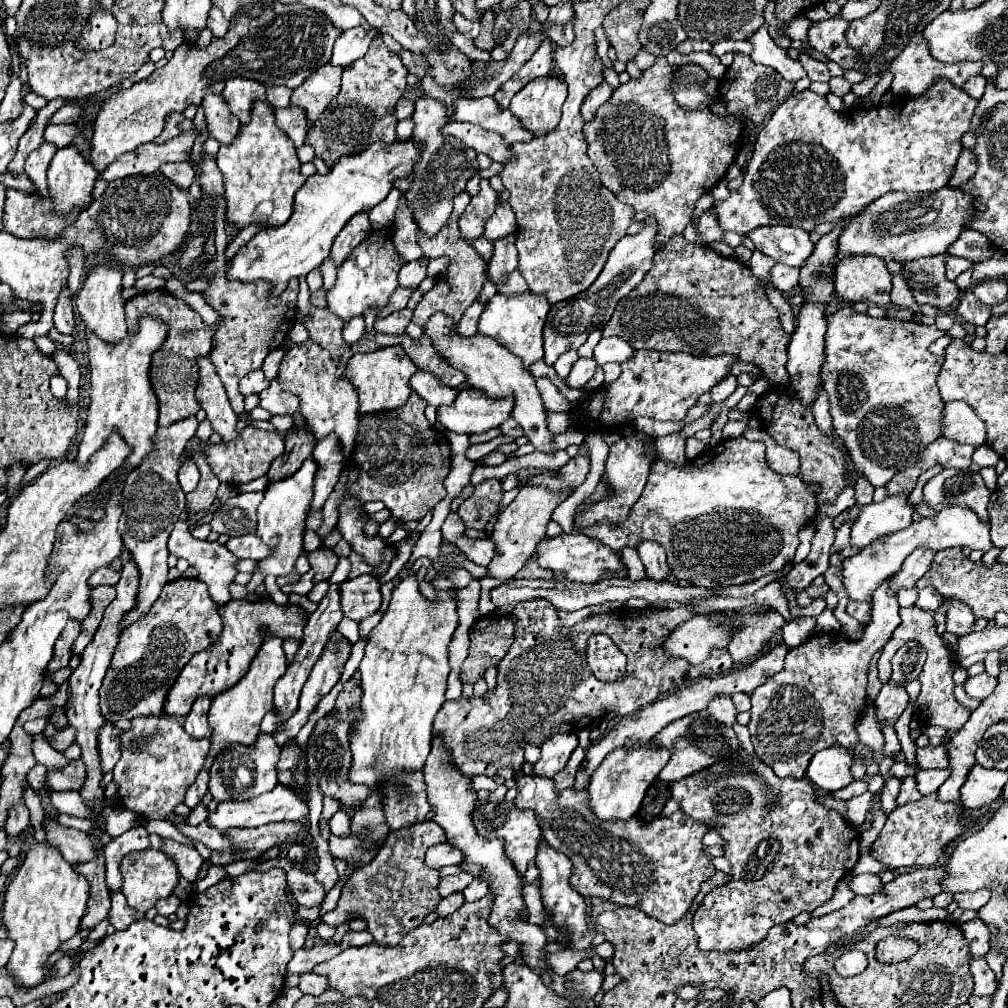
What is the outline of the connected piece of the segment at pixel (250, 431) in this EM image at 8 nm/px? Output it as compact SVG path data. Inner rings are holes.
M247 426L239 438L235 442L221 442L221 444L207 444L205 452L207 452L207 460L213 468L213 472L217 474L217 478L225 484L243 484L243 482L251 482L255 478L261 478L267 474L271 462L275 458L279 458L285 450L285 440L283 434L279 434L277 430L259 430L255 426Z

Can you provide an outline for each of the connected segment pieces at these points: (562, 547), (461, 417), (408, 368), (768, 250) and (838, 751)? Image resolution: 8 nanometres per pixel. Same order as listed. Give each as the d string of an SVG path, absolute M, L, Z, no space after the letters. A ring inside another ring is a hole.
M579 532L561 534L557 538L545 538L537 546L537 562L541 568L565 572L567 578L573 582L599 582L603 578L609 578L625 570L623 560L613 550L609 550L597 538L587 538L585 534Z
M463 388L449 406L437 408L437 420L457 434L481 434L499 428L511 414L511 402L487 398L481 390Z
M399 346L375 350L369 354L355 354L347 368L345 368L345 378L357 388L359 394L359 412L361 414L371 414L377 410L395 410L399 406L405 406L411 386L409 378L417 372L417 366L407 358L407 354Z
M763 226L751 230L747 236L753 240L759 252L771 256L775 262L795 268L801 268L813 250L809 232L803 228Z
M839 744L817 752L807 768L809 780L823 792L835 792L853 782L851 776L853 756Z

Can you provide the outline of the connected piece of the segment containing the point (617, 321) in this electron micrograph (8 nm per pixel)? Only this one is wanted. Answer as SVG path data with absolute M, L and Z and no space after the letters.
M675 236L653 256L651 270L645 274L641 284L619 302L615 314L603 328L603 336L619 336L637 350L651 348L657 352L685 352L697 356L729 354L739 362L755 364L771 384L787 384L789 380L785 364L791 336L783 330L779 310L767 300L763 286L751 274L749 266L737 258L721 256L709 246L681 242L681 236Z

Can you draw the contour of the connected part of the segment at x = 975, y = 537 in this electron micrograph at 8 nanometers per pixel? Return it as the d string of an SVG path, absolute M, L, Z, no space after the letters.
M951 506L949 510L941 510L933 518L923 518L921 522L913 522L903 532L881 536L875 542L871 542L871 546L863 548L857 556L845 558L843 564L841 564L843 588L845 588L847 596L849 596L849 600L867 602L873 596L873 592L891 574L895 574L901 568L903 560L913 550L917 550L917 548L929 548L929 550L939 552L943 548L953 548L953 546L969 546L971 550L989 552L993 548L993 542L989 540L989 526L983 524L983 522L979 522L979 518L975 518L975 512L967 510L967 508Z

